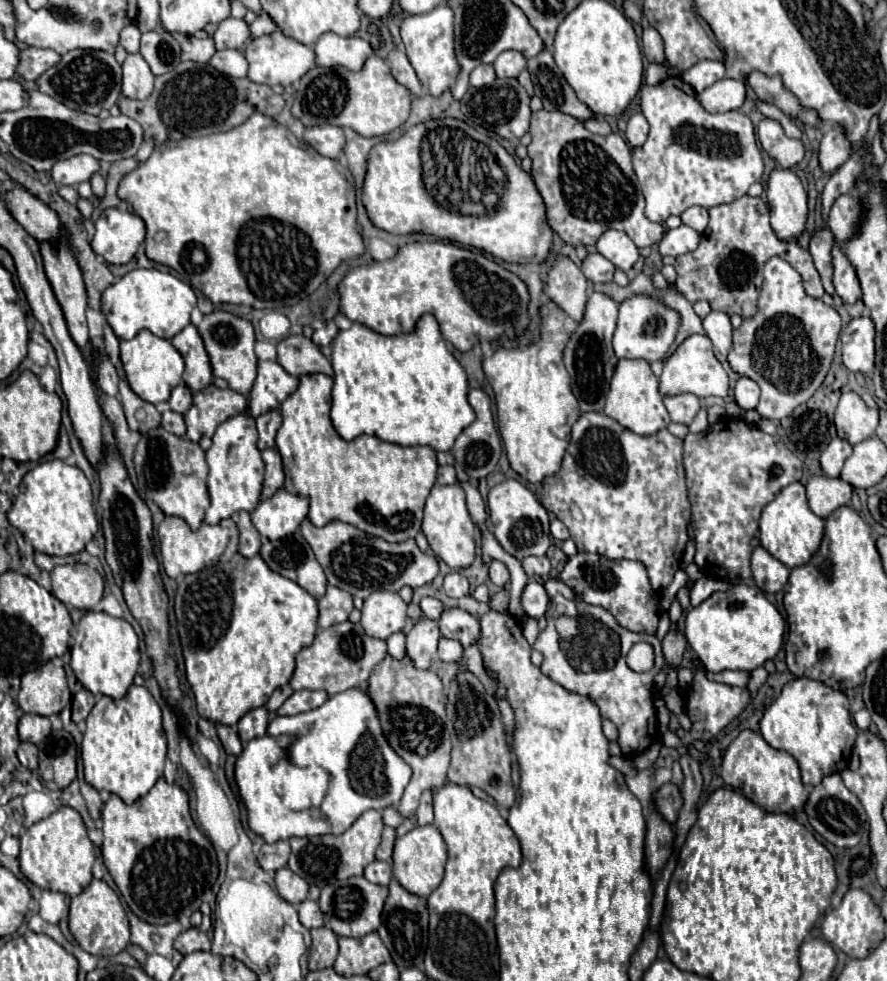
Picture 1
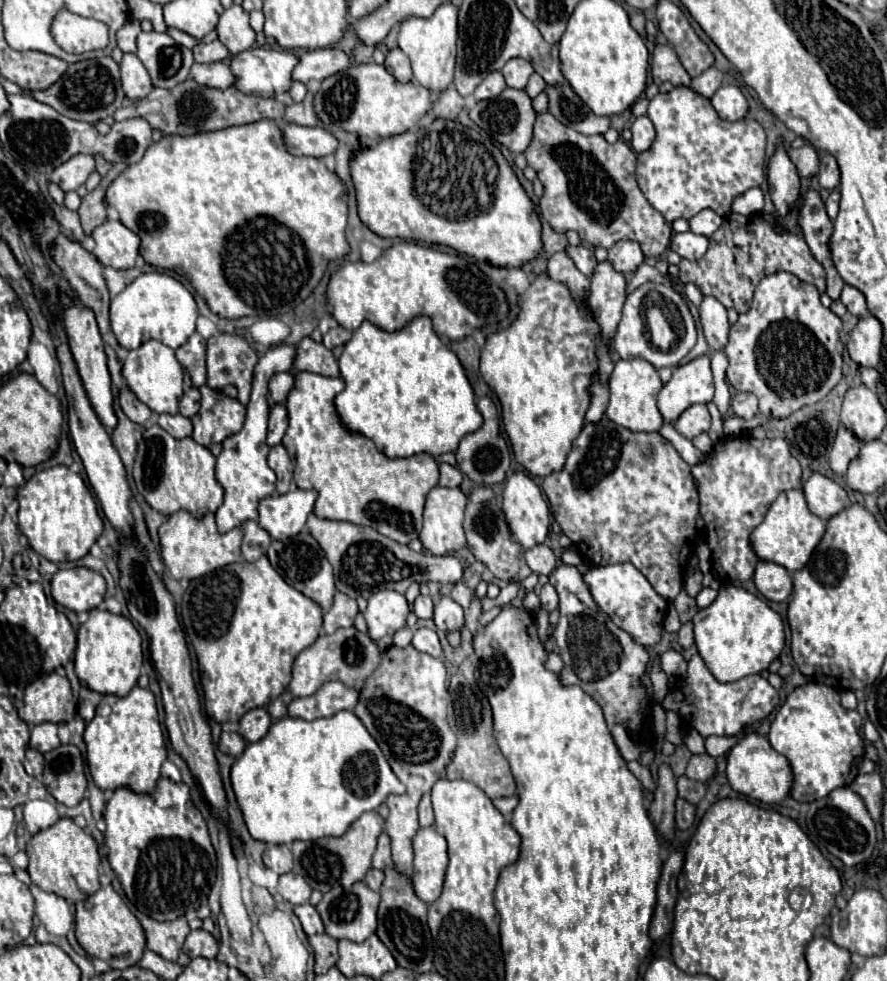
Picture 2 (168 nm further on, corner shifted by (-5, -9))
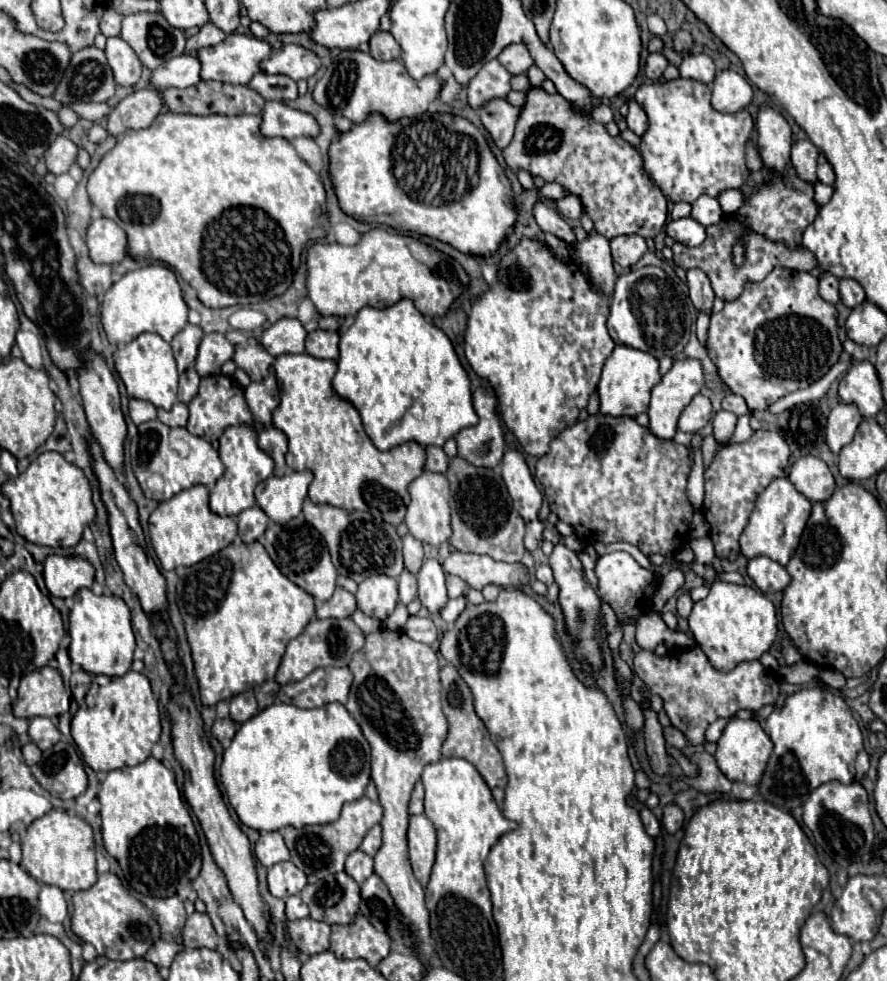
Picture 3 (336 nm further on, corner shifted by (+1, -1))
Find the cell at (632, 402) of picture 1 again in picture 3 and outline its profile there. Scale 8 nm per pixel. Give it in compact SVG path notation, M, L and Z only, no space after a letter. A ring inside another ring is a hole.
M617 345L613 349L613 353L607 357L605 365L603 365L603 373L601 373L601 381L597 385L597 393L601 399L601 413L605 415L613 415L613 417L637 417L639 413L645 413L649 407L649 395L651 389L661 381L661 373L659 373L659 361L645 353L645 351L637 351L633 347L625 347L625 345Z

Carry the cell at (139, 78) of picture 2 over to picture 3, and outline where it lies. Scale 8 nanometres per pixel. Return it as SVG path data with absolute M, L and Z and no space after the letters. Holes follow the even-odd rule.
M109 37L105 45L105 55L109 61L109 67L113 71L115 83L121 87L133 87L141 77L141 61L137 59L135 51L121 39L121 37Z

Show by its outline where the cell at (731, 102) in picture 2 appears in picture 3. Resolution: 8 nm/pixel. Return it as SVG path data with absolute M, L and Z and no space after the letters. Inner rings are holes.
M721 71L713 81L713 107L721 113L735 113L749 105L753 97L751 83L735 73L735 71Z

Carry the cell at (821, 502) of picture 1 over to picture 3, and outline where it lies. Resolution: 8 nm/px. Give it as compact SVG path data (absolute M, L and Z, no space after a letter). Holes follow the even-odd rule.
M805 455L805 459L797 459L791 465L789 481L809 501L825 501L833 495L833 491L837 487L829 467L813 455Z

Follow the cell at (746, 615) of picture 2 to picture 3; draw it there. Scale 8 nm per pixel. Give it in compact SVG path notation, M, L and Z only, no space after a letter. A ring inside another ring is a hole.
M715 581L709 587L709 595L695 603L689 615L689 629L709 661L717 669L731 671L737 663L759 659L769 651L777 635L777 617L773 603L762 592L745 585Z

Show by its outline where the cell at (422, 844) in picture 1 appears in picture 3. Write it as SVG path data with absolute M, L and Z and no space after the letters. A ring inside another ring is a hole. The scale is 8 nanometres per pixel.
M413 815L409 819L407 829L409 839L409 859L413 867L413 875L425 887L429 883L429 875L435 863L435 827L425 815Z

